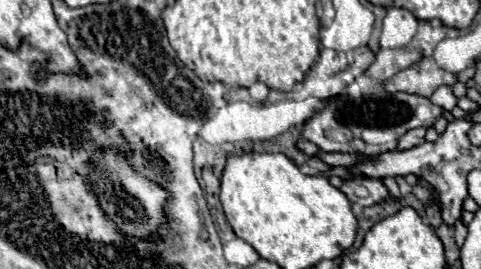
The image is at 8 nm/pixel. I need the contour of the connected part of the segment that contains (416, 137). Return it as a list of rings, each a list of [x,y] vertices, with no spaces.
[[[426,129],[408,131],[404,137],[400,137],[400,141],[396,145],[396,151],[406,151],[406,149],[412,149],[412,147],[424,143],[424,133],[426,133]]]

